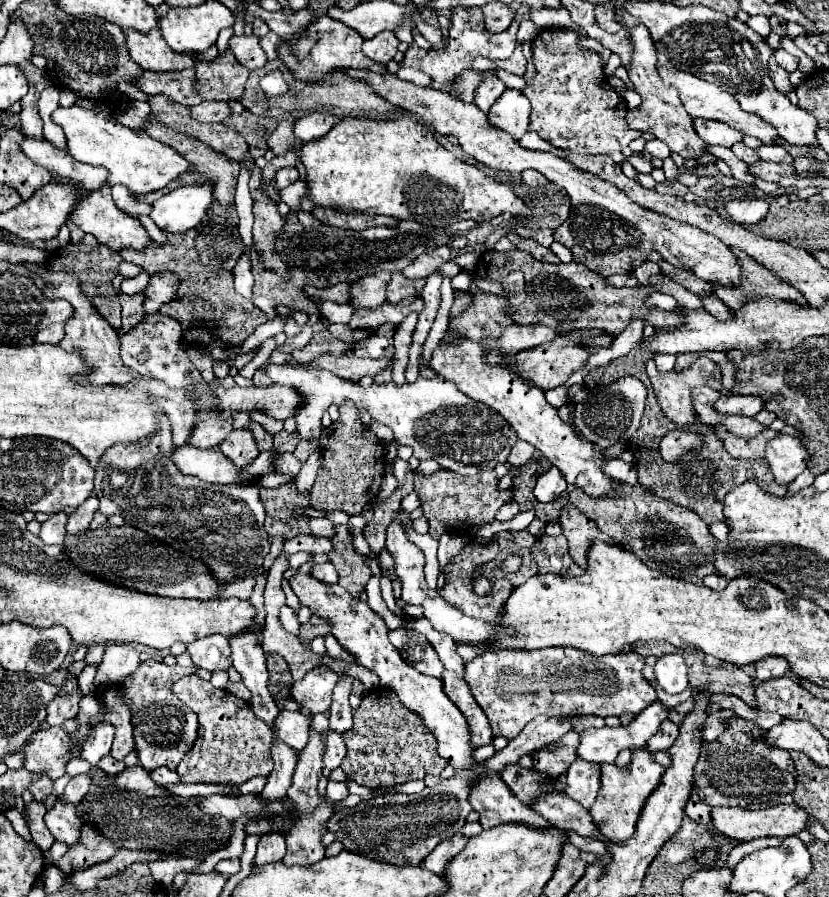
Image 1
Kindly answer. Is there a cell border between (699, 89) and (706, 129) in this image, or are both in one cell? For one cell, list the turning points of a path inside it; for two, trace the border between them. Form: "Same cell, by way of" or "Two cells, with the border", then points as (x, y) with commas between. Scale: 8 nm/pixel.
Two cells, with the border (693, 119), (703, 118), (708, 120), (717, 120), (718, 122), (723, 122), (724, 124), (731, 126), (732, 128), (738, 129), (743, 135)

